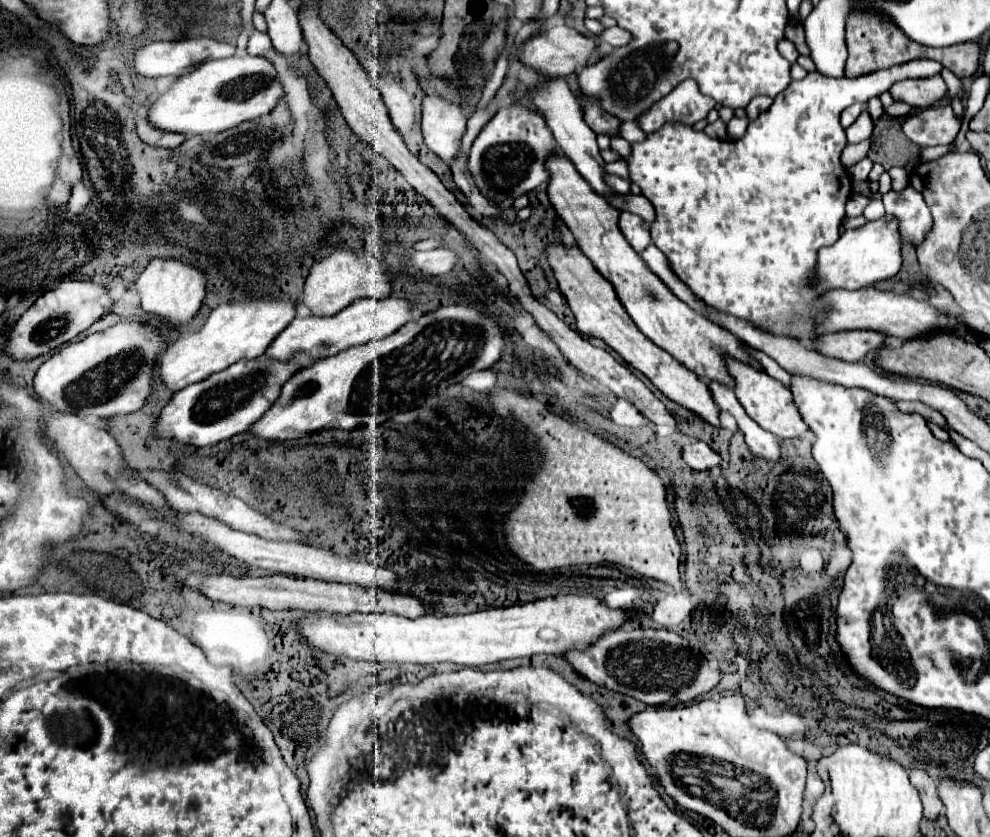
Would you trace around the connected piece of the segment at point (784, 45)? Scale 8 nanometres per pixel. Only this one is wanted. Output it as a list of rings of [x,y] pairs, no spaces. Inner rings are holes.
[[[781,38],[781,40],[779,40],[779,44],[777,44],[777,48],[779,48],[779,54],[781,54],[785,60],[789,60],[791,64],[795,64],[795,62],[797,62],[799,52],[795,50],[795,44],[793,44],[791,40]]]

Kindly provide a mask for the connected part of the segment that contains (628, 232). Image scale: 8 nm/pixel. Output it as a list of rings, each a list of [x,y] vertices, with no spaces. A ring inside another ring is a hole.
[[[621,212],[619,228],[635,252],[643,252],[651,244],[649,228],[639,216],[635,216],[631,212]]]

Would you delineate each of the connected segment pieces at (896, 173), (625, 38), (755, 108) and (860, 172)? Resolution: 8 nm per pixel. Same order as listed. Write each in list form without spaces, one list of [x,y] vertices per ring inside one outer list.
[[[893,166],[889,170],[889,176],[893,180],[893,190],[901,191],[907,187],[909,176],[904,167]]]
[[[613,26],[613,28],[607,28],[607,30],[603,30],[601,34],[597,34],[597,38],[599,38],[601,42],[609,44],[609,46],[623,46],[625,42],[629,42],[631,34],[625,32],[625,30],[621,30],[619,26]]]
[[[757,96],[757,98],[753,98],[751,102],[749,102],[749,106],[745,108],[747,110],[747,118],[749,120],[755,120],[761,112],[765,112],[769,106],[771,106],[771,98],[765,98],[765,96]]]
[[[863,158],[855,166],[847,168],[847,172],[849,172],[849,176],[851,176],[853,182],[865,182],[867,176],[869,176],[869,172],[871,172],[871,168],[873,168],[873,162],[869,158]]]

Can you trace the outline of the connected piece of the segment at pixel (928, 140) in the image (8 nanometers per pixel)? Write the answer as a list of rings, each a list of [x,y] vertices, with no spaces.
[[[949,104],[913,110],[903,122],[905,136],[919,146],[951,144],[959,130],[961,122],[955,118]]]

